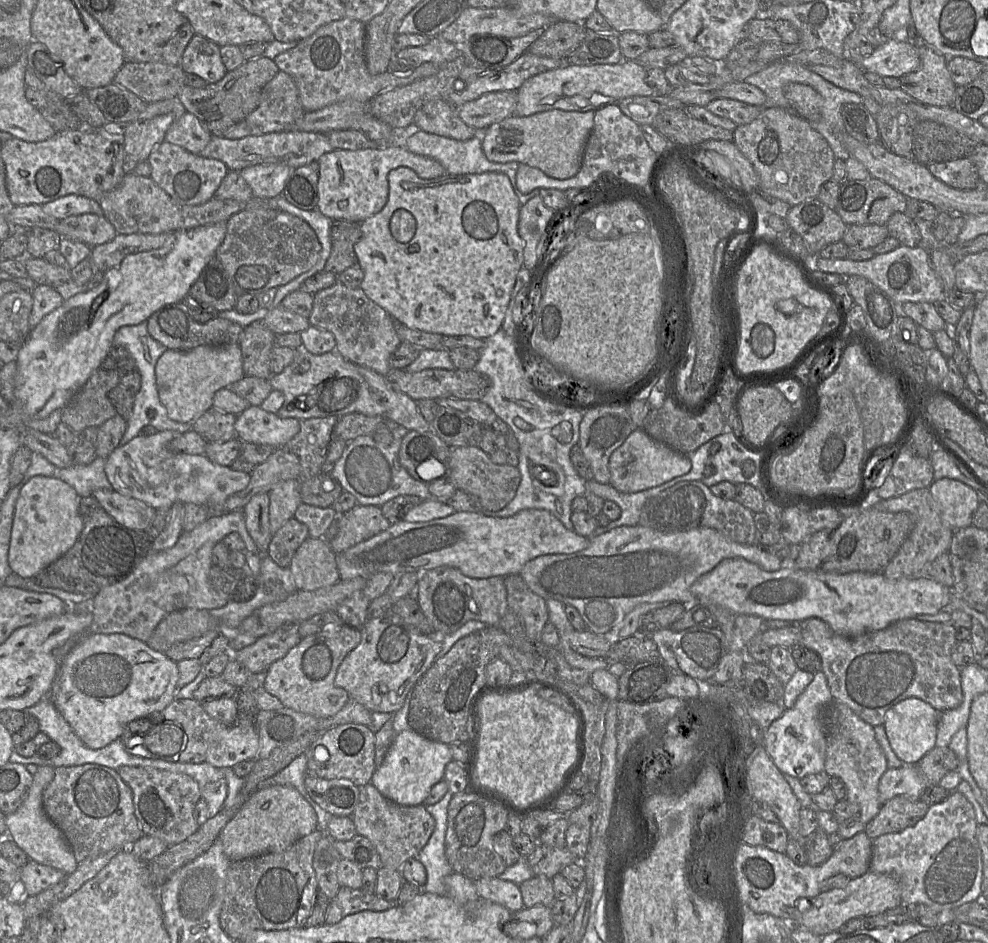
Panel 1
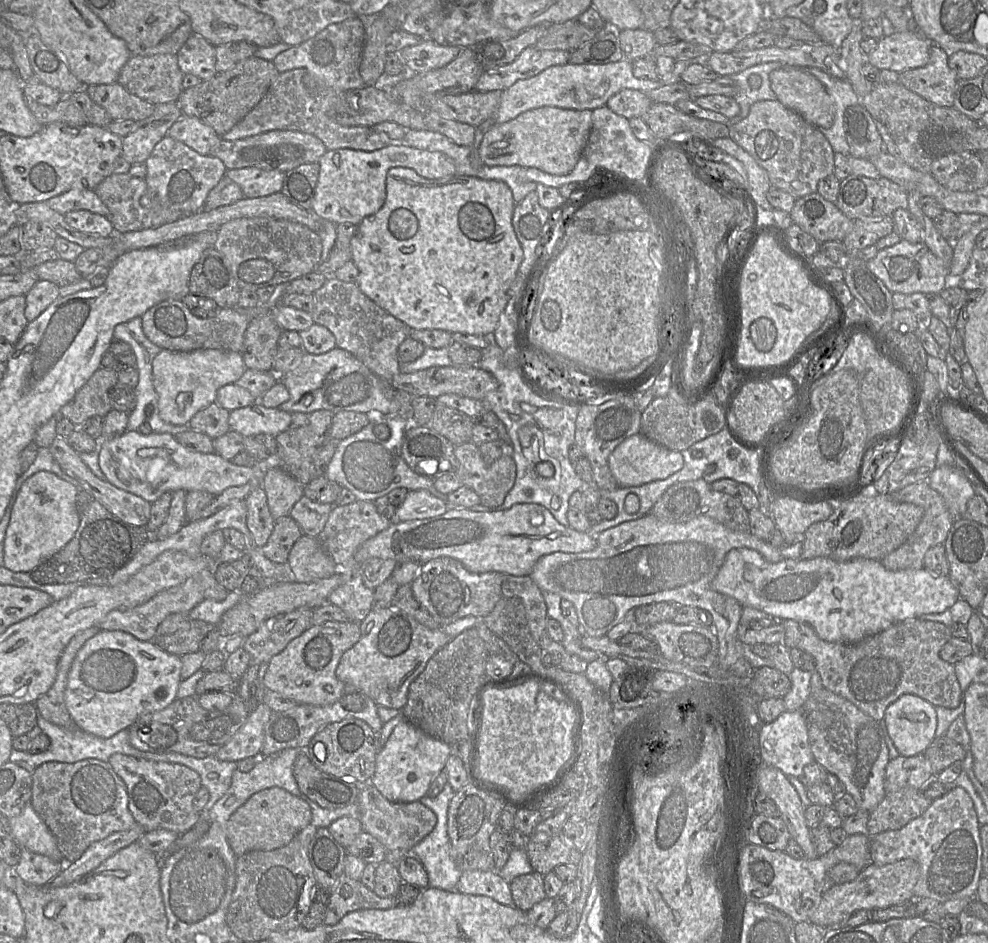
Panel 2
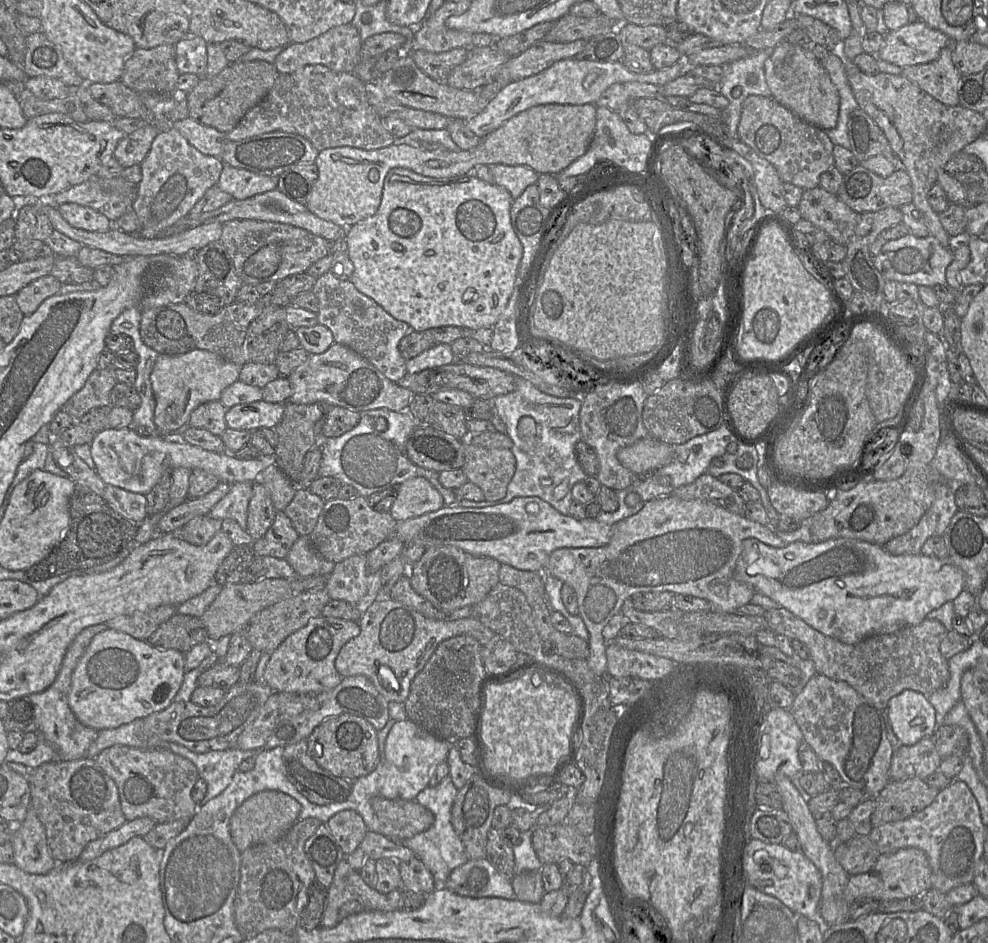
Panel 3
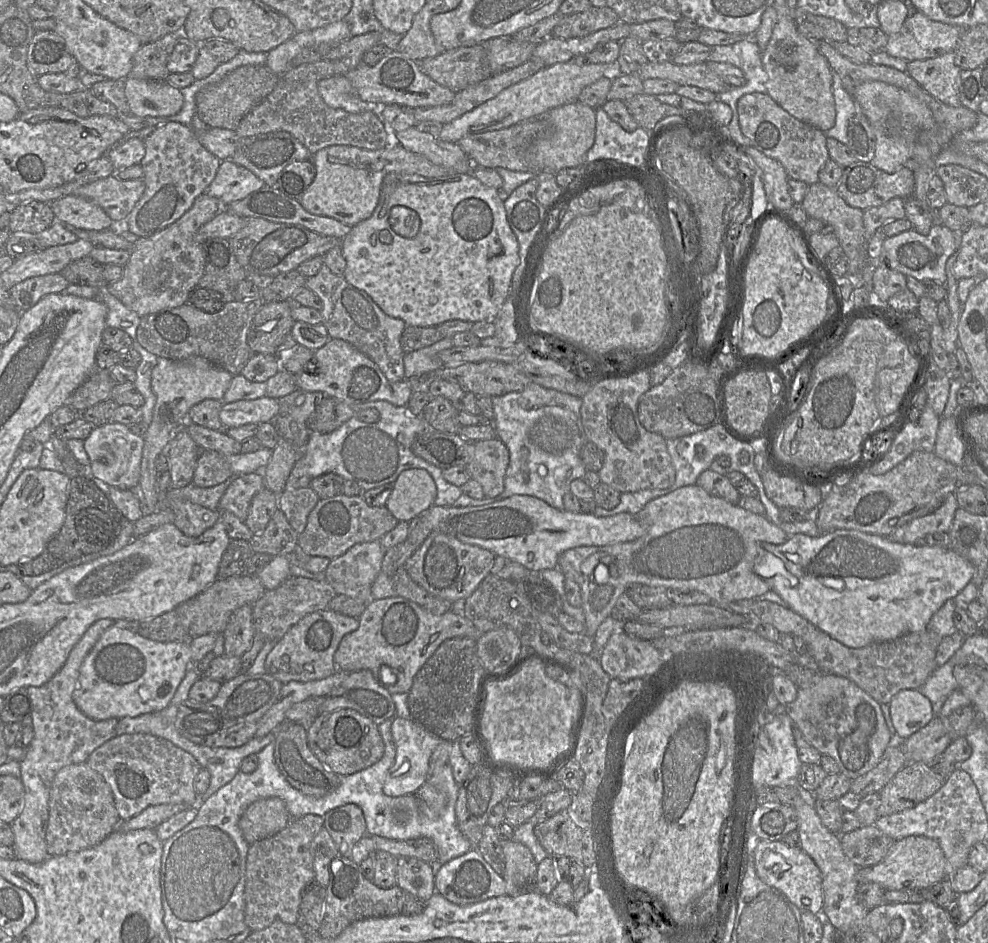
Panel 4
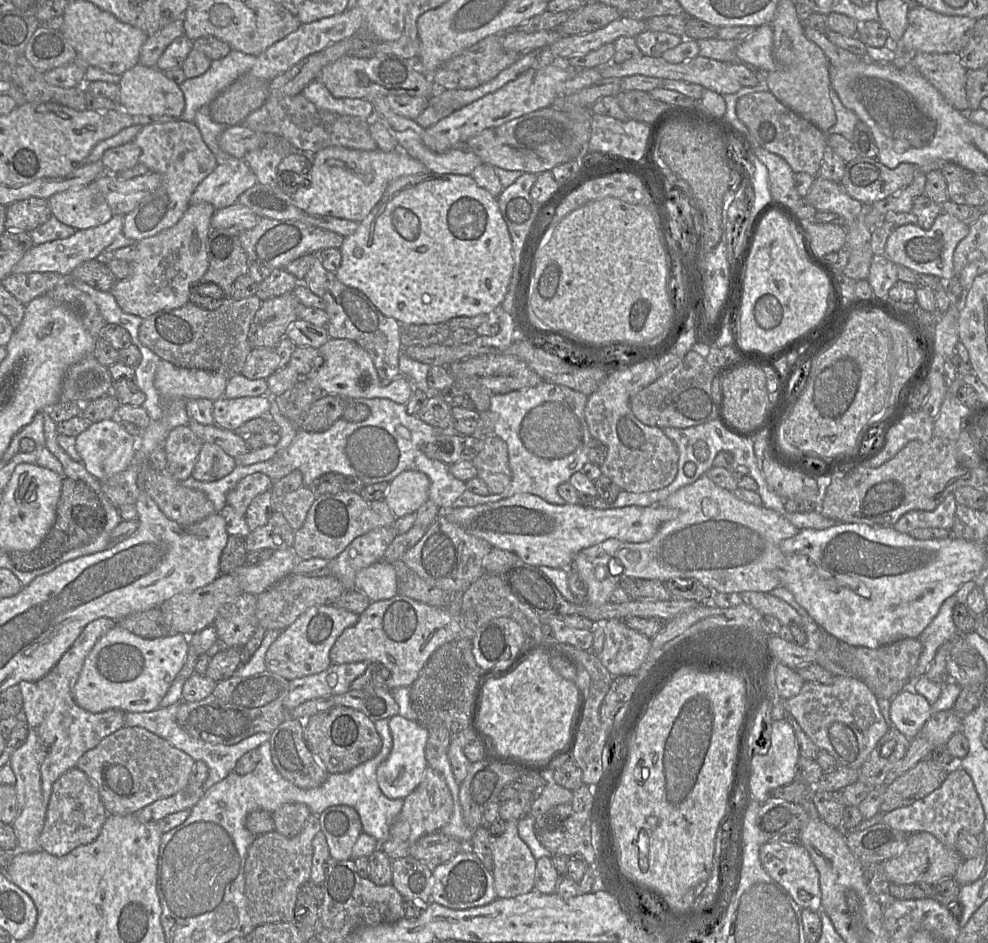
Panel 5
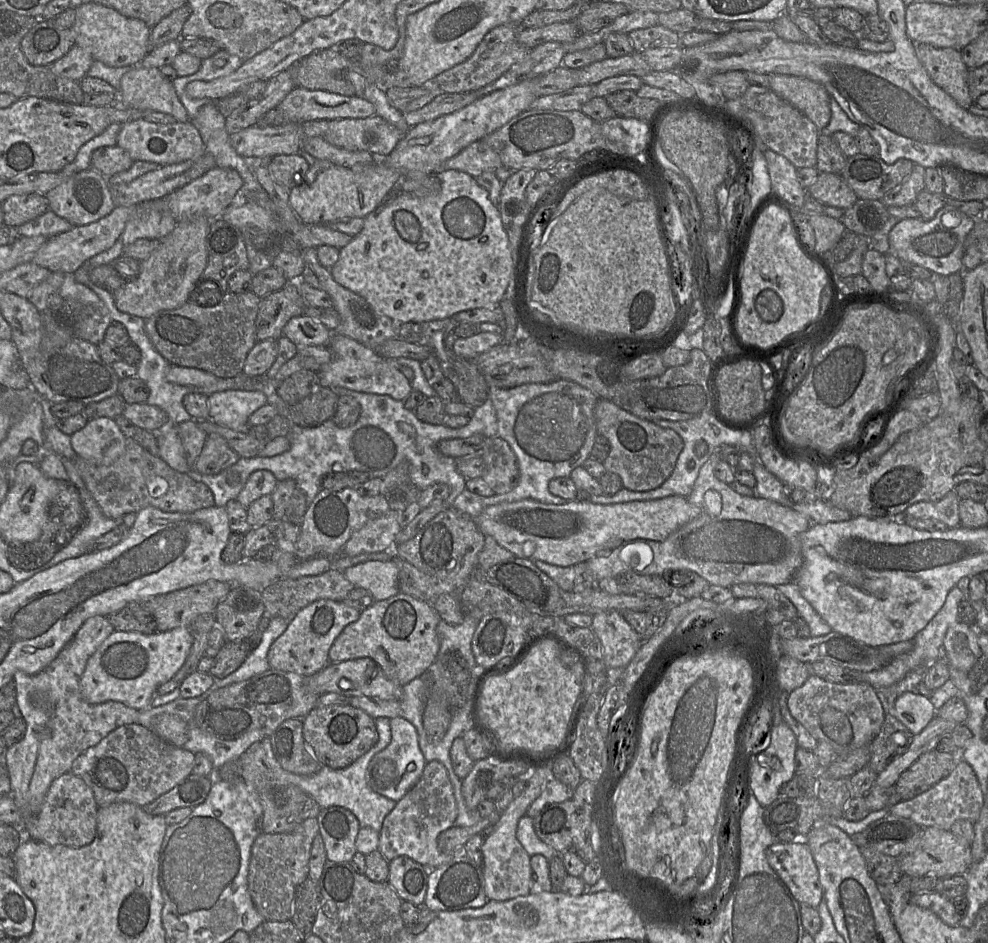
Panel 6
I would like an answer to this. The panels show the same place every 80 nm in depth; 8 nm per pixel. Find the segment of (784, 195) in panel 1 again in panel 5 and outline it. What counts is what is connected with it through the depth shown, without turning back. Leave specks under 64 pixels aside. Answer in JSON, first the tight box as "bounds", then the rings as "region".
{"bounds":[736,91,826,176],"region":[[[770,91],[755,92],[741,97],[736,104],[738,119],[749,131],[754,147],[762,147],[782,157],[794,173],[806,172],[818,176],[826,148],[826,134],[811,122],[783,105]]]}

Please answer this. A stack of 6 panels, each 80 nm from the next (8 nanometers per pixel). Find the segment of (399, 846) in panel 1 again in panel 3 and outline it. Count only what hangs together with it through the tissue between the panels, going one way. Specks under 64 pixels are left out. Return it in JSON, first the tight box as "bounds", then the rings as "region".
{"bounds":[371,795,434,842],"region":[[[377,795],[371,799],[379,821],[379,834],[394,842],[428,830],[434,823],[433,813],[415,800],[386,799]]]}

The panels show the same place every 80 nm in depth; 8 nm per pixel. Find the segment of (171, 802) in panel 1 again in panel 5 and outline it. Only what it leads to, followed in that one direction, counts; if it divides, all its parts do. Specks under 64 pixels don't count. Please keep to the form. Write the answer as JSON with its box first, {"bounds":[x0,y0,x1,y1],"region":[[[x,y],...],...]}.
{"bounds":[76,726,194,816],"region":[[[123,726],[83,754],[76,768],[96,783],[108,815],[124,816],[185,788],[194,764],[190,755],[156,734],[141,727]]]}

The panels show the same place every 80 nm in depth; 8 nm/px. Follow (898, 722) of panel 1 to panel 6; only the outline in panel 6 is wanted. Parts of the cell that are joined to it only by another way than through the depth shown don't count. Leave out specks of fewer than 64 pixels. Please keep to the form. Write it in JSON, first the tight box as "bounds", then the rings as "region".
{"bounds":[894,692,936,734],"region":[[[912,692],[894,701],[895,717],[913,734],[919,734],[934,718],[936,709],[929,698]]]}

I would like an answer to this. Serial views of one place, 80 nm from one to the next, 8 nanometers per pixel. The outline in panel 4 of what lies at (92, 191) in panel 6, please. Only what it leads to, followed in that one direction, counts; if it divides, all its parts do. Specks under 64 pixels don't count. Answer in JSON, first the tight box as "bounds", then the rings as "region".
{"bounds":[50,194,113,231],"region":[[[74,194],[54,200],[50,206],[59,222],[77,229],[102,231],[113,223],[100,206]]]}

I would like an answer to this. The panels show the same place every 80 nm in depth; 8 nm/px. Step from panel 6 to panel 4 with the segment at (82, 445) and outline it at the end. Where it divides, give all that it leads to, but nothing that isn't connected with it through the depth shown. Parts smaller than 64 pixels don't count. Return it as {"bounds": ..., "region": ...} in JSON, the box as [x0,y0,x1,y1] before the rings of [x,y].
{"bounds":[83,421,143,490],"region":[[[110,421],[94,427],[83,441],[94,477],[122,490],[137,490],[140,481],[143,437],[133,434],[127,425]]]}

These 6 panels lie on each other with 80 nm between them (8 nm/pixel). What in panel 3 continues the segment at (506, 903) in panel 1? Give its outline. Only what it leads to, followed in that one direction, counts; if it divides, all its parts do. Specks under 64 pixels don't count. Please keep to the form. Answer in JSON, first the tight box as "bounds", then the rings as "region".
{"bounds":[444,858,515,899],"region":[[[486,858],[469,859],[455,868],[444,886],[465,897],[515,899],[511,878],[502,875]]]}

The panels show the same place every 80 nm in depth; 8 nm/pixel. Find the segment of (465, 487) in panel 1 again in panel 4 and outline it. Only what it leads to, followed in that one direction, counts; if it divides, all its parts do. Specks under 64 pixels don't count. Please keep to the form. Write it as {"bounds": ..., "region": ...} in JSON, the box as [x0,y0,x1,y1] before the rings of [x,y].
{"bounds":[466,438,509,498],"region":[[[499,438],[475,442],[473,459],[466,467],[470,474],[470,478],[481,485],[485,497],[493,498],[504,491],[505,476],[509,465],[509,458],[509,450]]]}

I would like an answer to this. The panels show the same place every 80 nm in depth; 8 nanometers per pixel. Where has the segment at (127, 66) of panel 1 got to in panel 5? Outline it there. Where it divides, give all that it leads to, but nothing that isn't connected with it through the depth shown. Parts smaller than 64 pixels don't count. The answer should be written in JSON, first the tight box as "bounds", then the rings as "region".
{"bounds":[139,18,185,67],"region":[[[183,18],[150,35],[141,48],[139,64],[146,67],[156,67],[159,58],[168,46],[183,35],[185,35]]]}

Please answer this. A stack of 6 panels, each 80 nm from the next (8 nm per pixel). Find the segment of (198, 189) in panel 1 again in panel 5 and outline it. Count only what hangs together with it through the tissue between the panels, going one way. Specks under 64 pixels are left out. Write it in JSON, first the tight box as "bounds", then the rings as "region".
{"bounds":[122,120,217,242],"region":[[[175,120],[144,125],[133,142],[141,149],[139,163],[162,177],[161,186],[124,217],[122,233],[137,242],[174,226],[181,219],[190,206],[191,195],[215,169],[217,160],[193,122]]]}

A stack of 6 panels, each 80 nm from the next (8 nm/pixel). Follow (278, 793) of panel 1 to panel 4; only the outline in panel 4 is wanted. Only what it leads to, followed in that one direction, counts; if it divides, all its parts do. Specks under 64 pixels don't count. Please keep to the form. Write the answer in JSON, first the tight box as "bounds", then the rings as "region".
{"bounds":[238,797,291,845],"region":[[[271,797],[250,804],[241,815],[238,826],[246,842],[252,845],[285,829],[291,820],[285,802]]]}

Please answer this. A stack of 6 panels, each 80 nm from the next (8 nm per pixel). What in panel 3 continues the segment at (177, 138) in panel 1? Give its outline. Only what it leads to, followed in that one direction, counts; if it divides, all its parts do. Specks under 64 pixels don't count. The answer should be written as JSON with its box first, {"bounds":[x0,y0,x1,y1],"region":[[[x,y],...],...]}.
{"bounds":[172,117,229,159],"region":[[[190,117],[174,122],[172,127],[201,153],[220,157],[220,159],[226,143],[229,141],[226,133],[203,125]]]}

